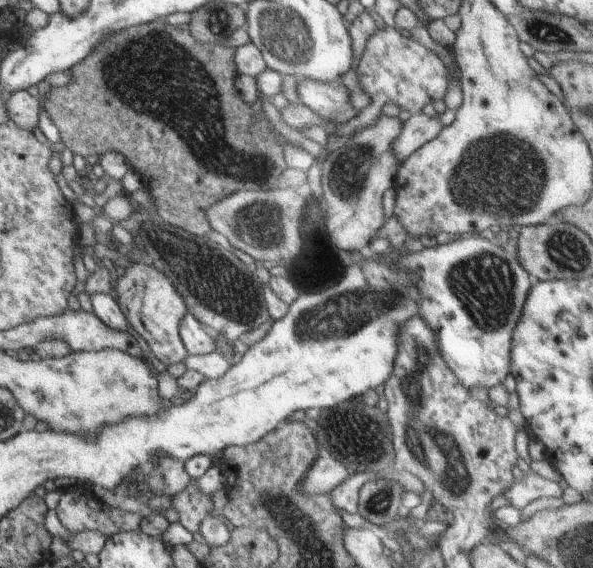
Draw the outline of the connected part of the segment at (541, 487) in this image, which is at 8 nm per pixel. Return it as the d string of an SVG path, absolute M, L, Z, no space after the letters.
M531 472L525 475L521 482L516 482L508 488L505 497L509 499L510 505L522 510L524 513L534 501L539 499L561 499L564 484L556 483Z

